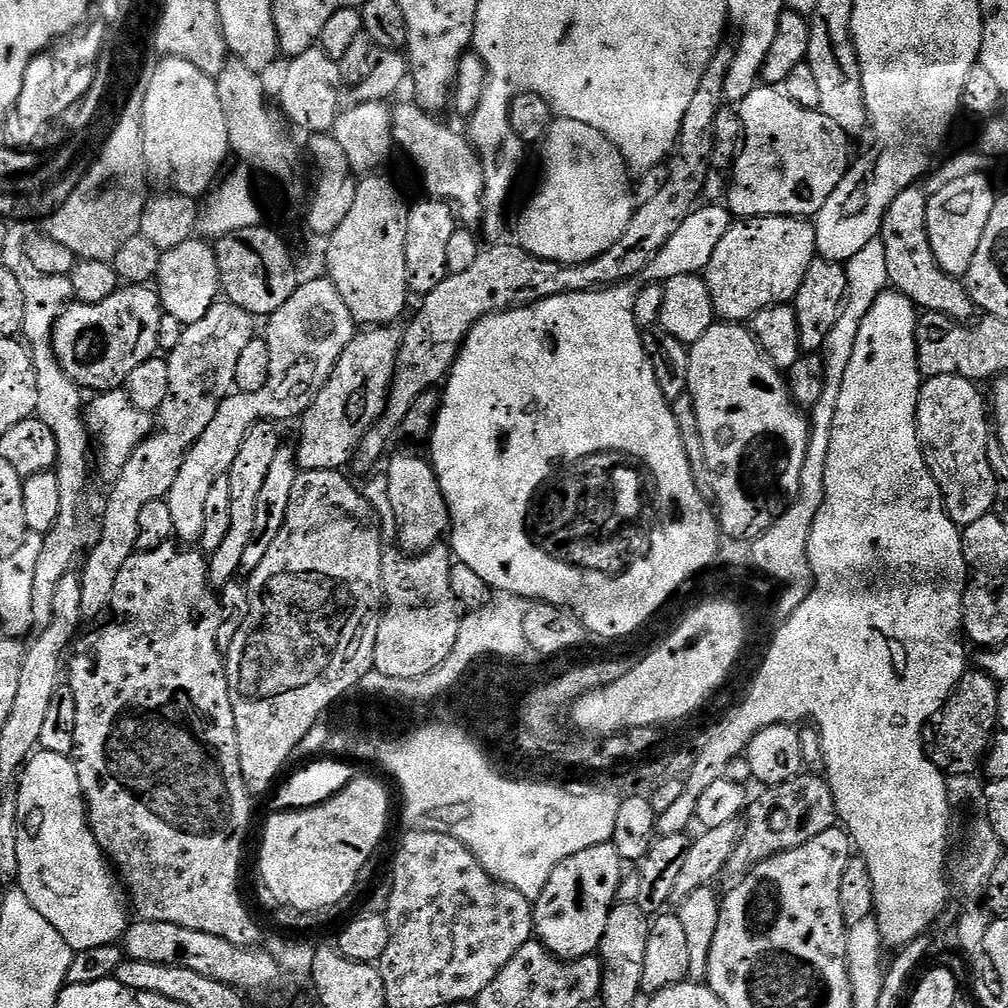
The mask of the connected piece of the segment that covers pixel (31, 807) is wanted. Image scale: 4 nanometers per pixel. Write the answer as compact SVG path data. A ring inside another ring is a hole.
M40 750L28 757L19 778L20 789L16 788L14 793L17 800L16 876L20 891L30 898L30 906L34 906L34 910L38 910L38 914L42 914L42 918L46 918L46 922L50 922L50 926L62 934L73 950L88 950L90 946L106 946L123 941L130 923L126 892L88 825L88 810L75 763L62 754Z

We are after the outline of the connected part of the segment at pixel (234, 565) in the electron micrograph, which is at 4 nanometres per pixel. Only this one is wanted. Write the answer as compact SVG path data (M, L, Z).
M261 422L250 426L246 438L242 438L242 446L238 446L238 458L234 458L234 466L230 466L227 478L230 482L230 530L226 530L226 539L218 550L210 553L207 561L208 582L212 586L222 586L241 571L242 554L246 554L246 542L250 542L250 534L254 534L254 518L258 510L258 494L266 483L266 473L270 470L274 454L282 447L280 432L275 423Z

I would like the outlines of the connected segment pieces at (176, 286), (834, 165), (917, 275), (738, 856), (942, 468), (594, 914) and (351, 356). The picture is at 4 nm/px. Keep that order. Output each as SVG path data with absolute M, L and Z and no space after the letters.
M193 238L174 246L160 257L154 284L160 294L160 306L170 318L178 318L185 326L206 318L206 310L217 303L221 295L216 249L207 239Z
M758 86L746 99L740 101L738 111L740 113L740 122L744 126L744 134L742 137L742 147L737 155L735 164L730 169L732 189L728 192L726 204L730 209L731 215L736 218L747 218L750 216L815 217L816 213L822 210L822 206L826 206L826 198L830 198L830 194L834 194L838 182L842 182L842 178L848 173L850 163L850 155L848 156L849 133L844 132L842 126L838 126L838 122L830 122L830 118L826 118L817 109L803 108L802 106L798 106L798 102L790 102L790 98L783 90L777 90L772 86Z
M920 186L902 190L902 194L894 198L882 222L878 239L882 246L886 246L888 283L895 291L903 292L904 297L911 300L917 309L946 314L951 320L968 322L973 319L972 312L974 313L972 297L957 277L948 276L941 270L930 246L930 234L926 226L928 197L929 193L923 192Z
M801 774L795 776L790 782L773 784L765 787L760 797L753 799L746 809L746 815L742 820L740 829L740 841L734 850L727 866L729 873L743 874L749 868L753 868L758 862L773 856L776 852L785 852L790 848L802 846L802 842L810 842L810 838L818 838L826 830L837 827L838 817L836 814L836 803L832 788L827 779L820 774Z
M929 376L920 385L916 429L924 461L938 482L948 517L957 526L978 522L978 518L989 515L996 506L996 474L992 460L988 457L988 426L990 430L990 408L984 405L984 396L979 392L977 381L961 376Z
M610 842L590 846L590 850L582 850L559 864L532 909L534 932L540 943L561 958L593 955L599 949L602 934L606 934L606 918L610 918L610 910L620 895L624 868L625 861Z
M368 326L357 331L350 346L342 350L330 378L298 420L300 444L295 445L296 463L303 471L340 470L356 455L356 447L384 413L401 335L396 326Z

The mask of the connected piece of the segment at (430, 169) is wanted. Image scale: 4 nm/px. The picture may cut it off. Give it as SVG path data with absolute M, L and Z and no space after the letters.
M415 102L392 108L392 139L395 147L399 151L401 148L420 167L424 184L428 187L427 195L438 200L455 202L458 205L459 223L475 226L474 224L481 223L484 214L484 171L471 139L463 131L460 132L447 128L440 118L425 112Z

